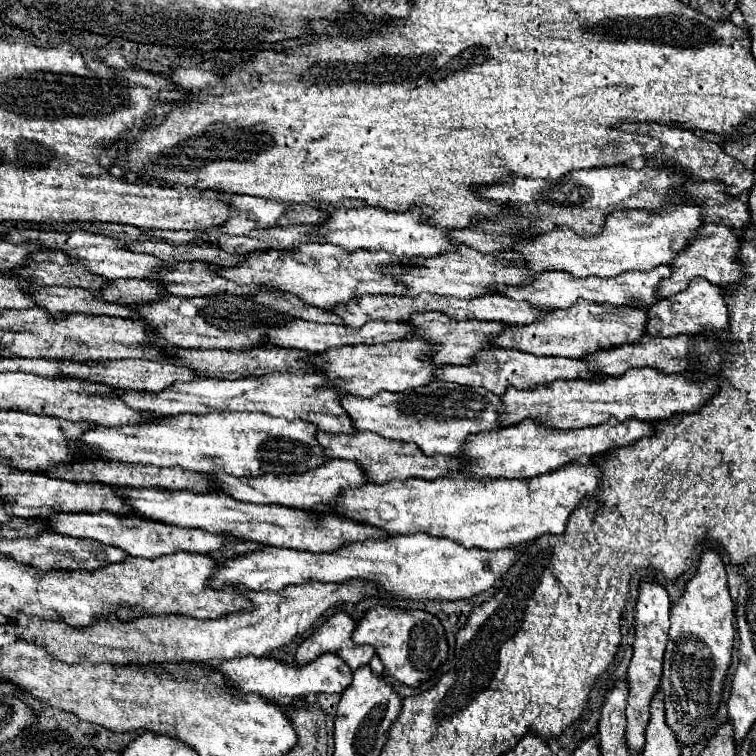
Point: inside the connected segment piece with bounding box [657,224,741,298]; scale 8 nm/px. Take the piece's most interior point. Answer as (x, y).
(711, 254)

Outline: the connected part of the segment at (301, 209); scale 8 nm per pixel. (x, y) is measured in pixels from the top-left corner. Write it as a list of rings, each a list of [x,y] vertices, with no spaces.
[[[297,204],[285,216],[281,216],[277,220],[277,224],[281,224],[281,226],[285,226],[285,224],[313,224],[313,226],[317,226],[317,224],[325,222],[327,216],[329,216],[329,212],[325,212],[325,210],[319,210],[315,206]]]

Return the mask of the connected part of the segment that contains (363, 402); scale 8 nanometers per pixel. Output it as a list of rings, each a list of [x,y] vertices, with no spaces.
[[[429,382],[415,390],[379,392],[373,398],[357,398],[341,394],[339,402],[349,414],[355,430],[369,430],[389,440],[413,442],[427,456],[457,456],[469,434],[499,428],[501,400],[485,388],[459,386],[449,382]]]

